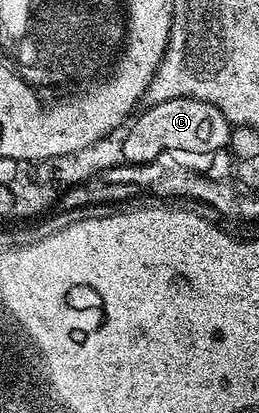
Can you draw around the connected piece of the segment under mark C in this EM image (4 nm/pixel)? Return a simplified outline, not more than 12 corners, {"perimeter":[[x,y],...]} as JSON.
{"perimeter":[[207,100],[155,102],[128,123],[128,165],[216,155],[231,124]]}

